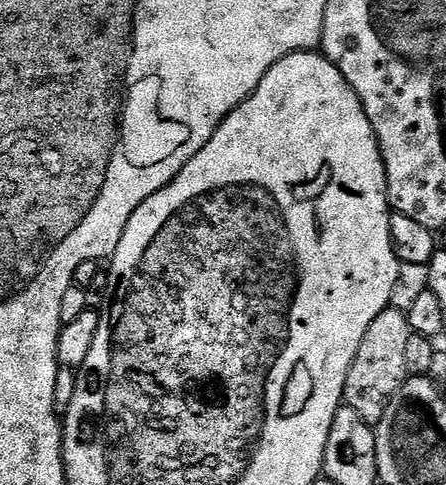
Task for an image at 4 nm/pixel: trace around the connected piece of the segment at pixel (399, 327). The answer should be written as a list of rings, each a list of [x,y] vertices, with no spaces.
[[[388,308],[372,320],[368,332],[364,332],[364,340],[360,340],[356,360],[352,360],[352,368],[348,368],[342,397],[345,405],[350,406],[352,412],[357,412],[369,426],[377,427],[388,404],[407,380],[407,345],[411,333],[409,317],[399,310]]]

